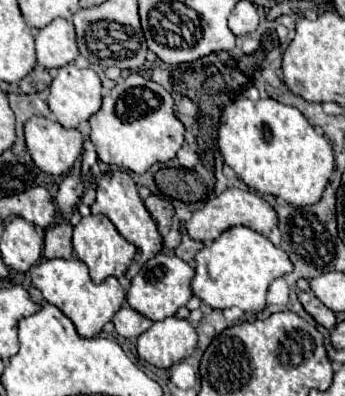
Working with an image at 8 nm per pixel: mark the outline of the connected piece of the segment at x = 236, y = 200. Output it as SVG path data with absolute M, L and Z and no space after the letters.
M228 188L222 194L218 194L212 200L208 200L200 210L196 210L192 214L192 218L186 222L186 230L188 230L190 238L200 240L200 242L206 244L206 242L216 240L224 230L228 230L232 226L248 226L248 228L252 228L252 230L256 230L256 232L266 236L276 224L278 224L278 216L276 216L272 206L264 198L260 198L254 192Z

